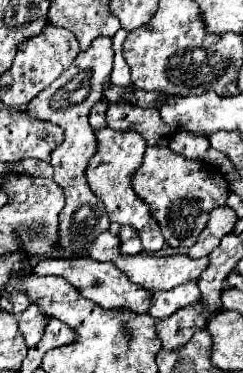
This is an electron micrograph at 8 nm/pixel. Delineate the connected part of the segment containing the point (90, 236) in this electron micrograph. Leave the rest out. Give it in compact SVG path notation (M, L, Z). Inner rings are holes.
M99 36L97 40L91 42L89 50L79 52L73 64L49 86L41 96L35 96L33 102L27 104L27 116L53 122L65 130L65 140L63 144L51 154L51 166L55 168L55 182L65 190L65 208L59 214L59 234L57 242L59 248L55 254L43 254L43 256L33 256L31 258L31 268L35 262L47 260L47 258L75 258L83 256L95 238L101 232L107 232L109 228L109 218L105 216L105 208L101 200L91 192L85 180L85 168L89 164L89 158L95 156L97 152L97 138L93 128L89 128L87 114L91 106L99 100L103 100L105 88L111 86L111 68L113 68L113 48L111 48L111 38L109 36ZM75 228L75 234L73 234Z

